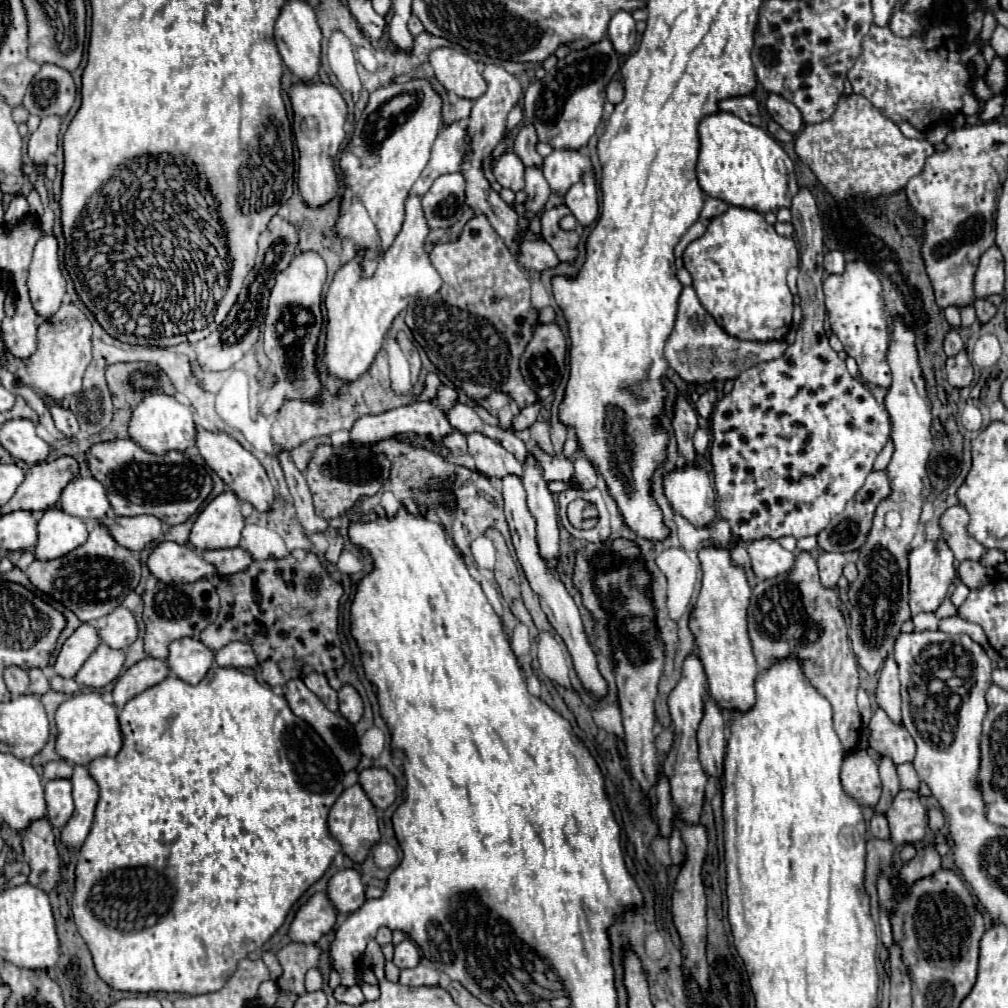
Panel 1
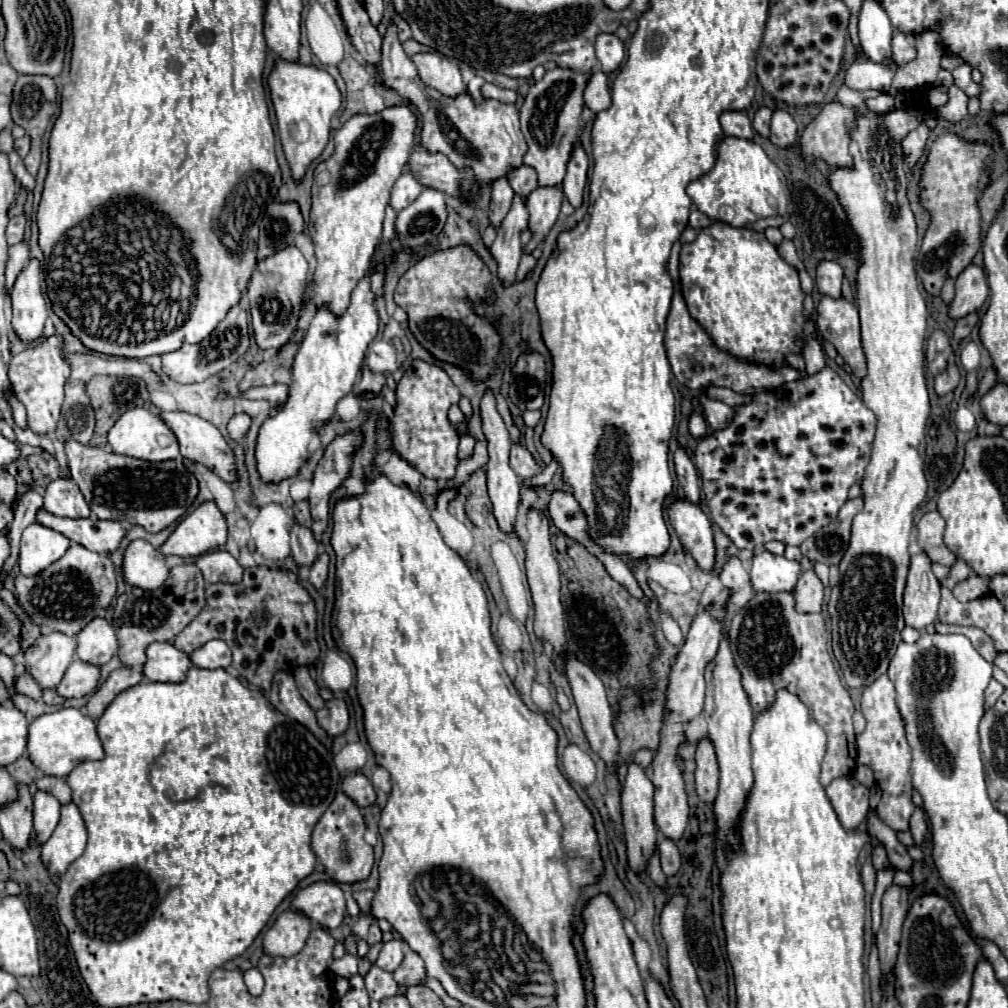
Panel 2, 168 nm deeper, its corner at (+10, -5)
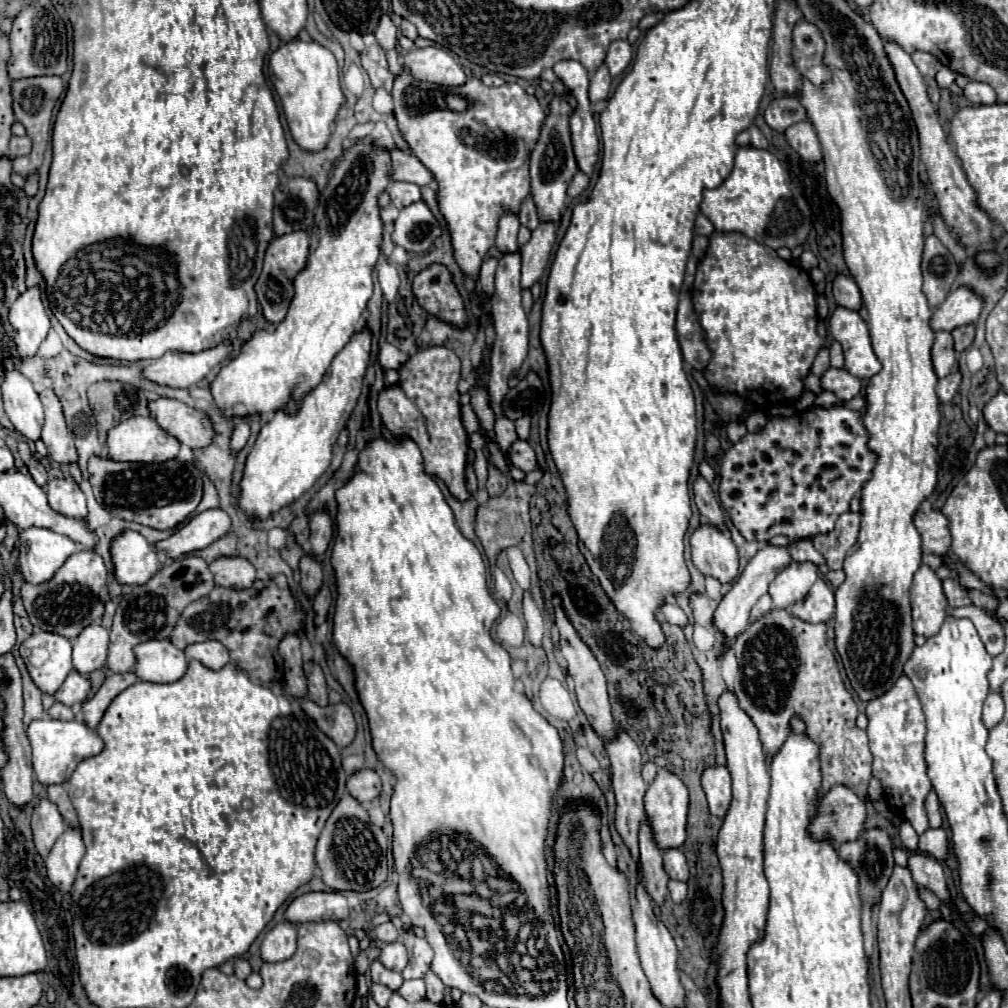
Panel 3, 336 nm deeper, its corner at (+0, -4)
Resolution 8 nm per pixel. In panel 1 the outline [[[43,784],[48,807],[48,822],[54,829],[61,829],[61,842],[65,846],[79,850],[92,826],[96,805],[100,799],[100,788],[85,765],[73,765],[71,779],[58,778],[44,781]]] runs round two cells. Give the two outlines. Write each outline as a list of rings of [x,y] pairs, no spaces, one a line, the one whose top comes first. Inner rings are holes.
[[[73,765],[71,783],[74,813],[61,828],[61,842],[68,848],[79,850],[92,826],[100,788],[85,765]]]
[[[58,778],[43,782],[48,822],[54,829],[63,828],[74,813],[71,779]]]

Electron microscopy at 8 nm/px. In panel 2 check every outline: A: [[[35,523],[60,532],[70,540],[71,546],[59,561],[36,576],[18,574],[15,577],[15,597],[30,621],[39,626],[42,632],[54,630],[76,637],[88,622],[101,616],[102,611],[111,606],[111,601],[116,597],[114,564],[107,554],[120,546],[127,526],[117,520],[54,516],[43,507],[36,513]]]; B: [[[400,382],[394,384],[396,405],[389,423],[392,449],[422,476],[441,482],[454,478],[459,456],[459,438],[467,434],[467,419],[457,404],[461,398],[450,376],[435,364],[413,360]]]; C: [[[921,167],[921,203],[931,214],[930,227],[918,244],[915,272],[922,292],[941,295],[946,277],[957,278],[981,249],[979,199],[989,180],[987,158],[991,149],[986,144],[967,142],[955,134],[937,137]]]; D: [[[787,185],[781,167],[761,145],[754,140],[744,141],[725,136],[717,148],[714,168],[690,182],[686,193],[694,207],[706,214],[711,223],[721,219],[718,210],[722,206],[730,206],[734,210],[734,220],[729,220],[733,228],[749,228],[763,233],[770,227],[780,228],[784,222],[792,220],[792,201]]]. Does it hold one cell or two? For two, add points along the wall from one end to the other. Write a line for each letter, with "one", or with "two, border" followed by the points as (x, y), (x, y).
A: two, border (71, 543), (79, 543), (91, 551), (106, 554)
B: two, border (456, 404), (454, 403), (449, 408), (448, 419), (460, 435)
C: one
D: one

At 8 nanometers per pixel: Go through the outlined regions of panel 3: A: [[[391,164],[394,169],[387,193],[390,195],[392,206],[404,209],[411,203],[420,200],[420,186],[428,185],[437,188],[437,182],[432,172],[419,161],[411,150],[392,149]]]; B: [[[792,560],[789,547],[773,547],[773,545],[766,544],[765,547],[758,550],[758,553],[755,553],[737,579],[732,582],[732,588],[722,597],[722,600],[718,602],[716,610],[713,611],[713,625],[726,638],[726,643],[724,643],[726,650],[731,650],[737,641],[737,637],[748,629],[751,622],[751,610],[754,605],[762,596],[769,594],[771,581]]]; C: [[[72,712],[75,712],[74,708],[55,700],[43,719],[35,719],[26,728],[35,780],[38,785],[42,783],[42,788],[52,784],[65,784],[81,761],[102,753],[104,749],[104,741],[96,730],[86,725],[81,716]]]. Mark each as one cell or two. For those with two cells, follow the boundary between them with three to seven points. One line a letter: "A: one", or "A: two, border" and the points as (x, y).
A: two, border (393, 181), (409, 181), (419, 186)
B: one
C: two, border (46, 715), (51, 718), (66, 720), (77, 716)

